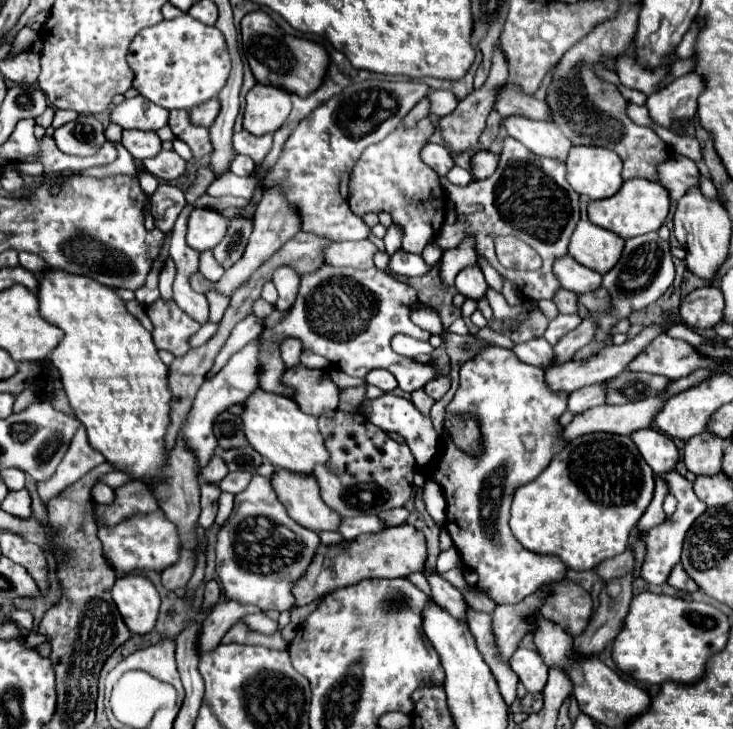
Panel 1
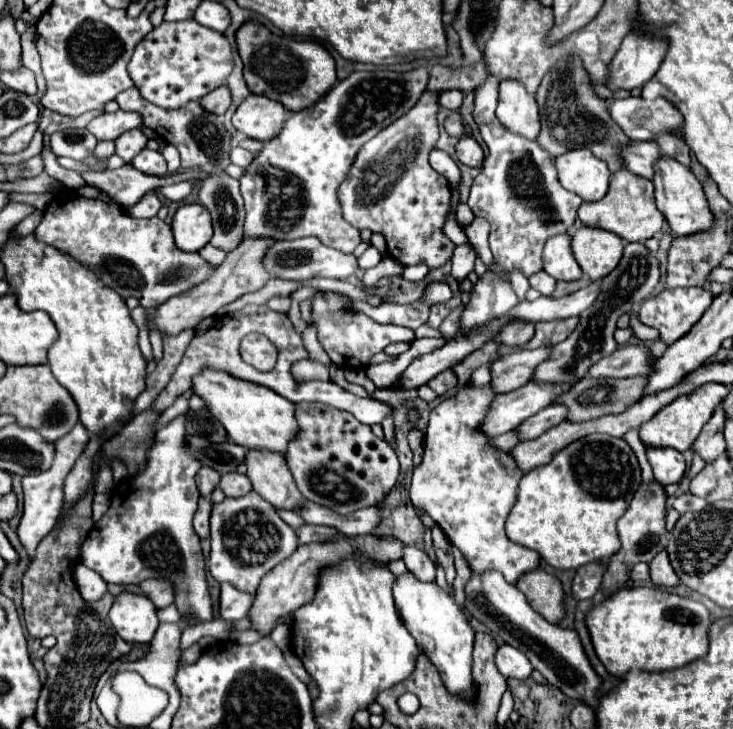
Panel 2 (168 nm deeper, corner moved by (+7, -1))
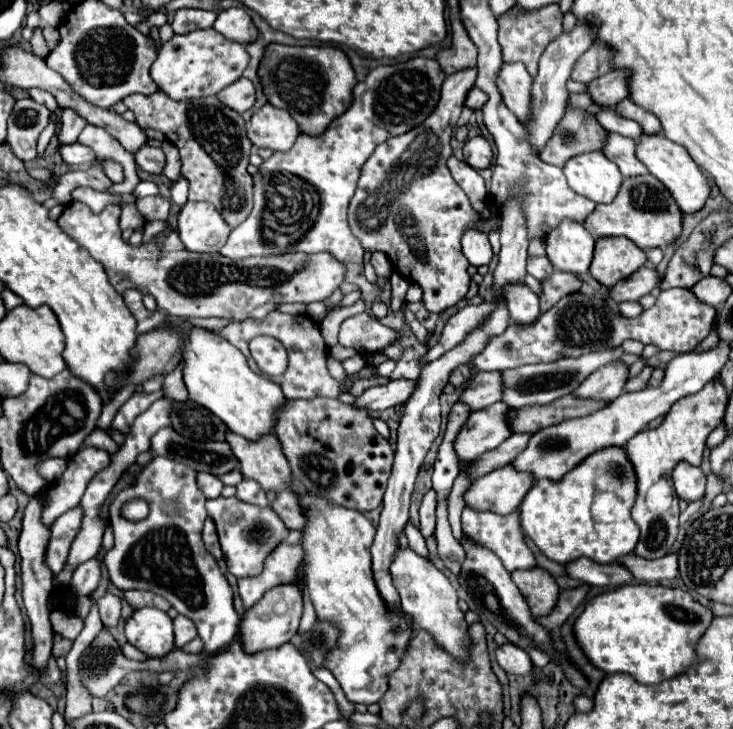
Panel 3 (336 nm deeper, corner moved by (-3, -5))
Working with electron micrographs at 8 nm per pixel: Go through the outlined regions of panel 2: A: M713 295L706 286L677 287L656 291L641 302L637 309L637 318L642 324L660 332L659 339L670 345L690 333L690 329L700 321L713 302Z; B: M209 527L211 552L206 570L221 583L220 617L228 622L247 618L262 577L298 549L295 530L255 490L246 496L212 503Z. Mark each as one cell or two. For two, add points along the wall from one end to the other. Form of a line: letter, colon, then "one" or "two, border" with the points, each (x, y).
A: one
B: two, border (221, 583), (227, 581), (239, 589), (248, 591), (252, 595)

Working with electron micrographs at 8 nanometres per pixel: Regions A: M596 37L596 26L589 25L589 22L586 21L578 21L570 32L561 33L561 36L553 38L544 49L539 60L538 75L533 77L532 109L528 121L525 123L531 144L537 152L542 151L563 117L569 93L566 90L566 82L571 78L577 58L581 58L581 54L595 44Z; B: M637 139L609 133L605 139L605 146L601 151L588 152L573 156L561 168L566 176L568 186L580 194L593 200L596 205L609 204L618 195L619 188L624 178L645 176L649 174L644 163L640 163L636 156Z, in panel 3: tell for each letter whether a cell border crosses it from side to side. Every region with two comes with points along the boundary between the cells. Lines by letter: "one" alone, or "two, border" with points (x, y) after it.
A: one
B: two, border (601, 150), (613, 163), (624, 177)

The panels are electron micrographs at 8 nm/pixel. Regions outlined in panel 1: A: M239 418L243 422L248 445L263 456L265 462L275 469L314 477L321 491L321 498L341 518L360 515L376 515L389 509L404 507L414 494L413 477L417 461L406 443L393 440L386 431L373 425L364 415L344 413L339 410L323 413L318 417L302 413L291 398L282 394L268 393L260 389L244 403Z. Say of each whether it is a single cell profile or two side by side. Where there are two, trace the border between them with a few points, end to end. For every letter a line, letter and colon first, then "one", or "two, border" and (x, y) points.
A: two, border (318, 418), (318, 428), (329, 457), (326, 464), (318, 465), (314, 469), (316, 477)

